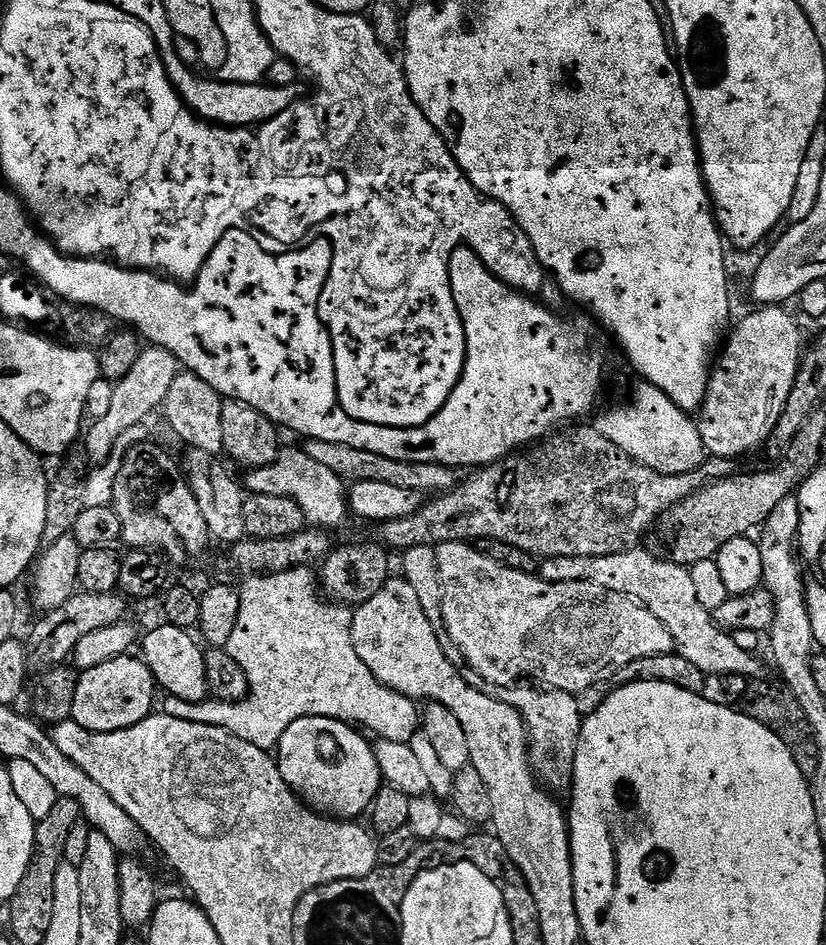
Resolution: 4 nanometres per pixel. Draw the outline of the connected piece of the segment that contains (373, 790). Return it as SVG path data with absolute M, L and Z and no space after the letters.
M298 718L280 739L278 763L282 778L313 812L345 822L355 821L371 809L382 787L376 749L367 739L363 731L342 720Z

